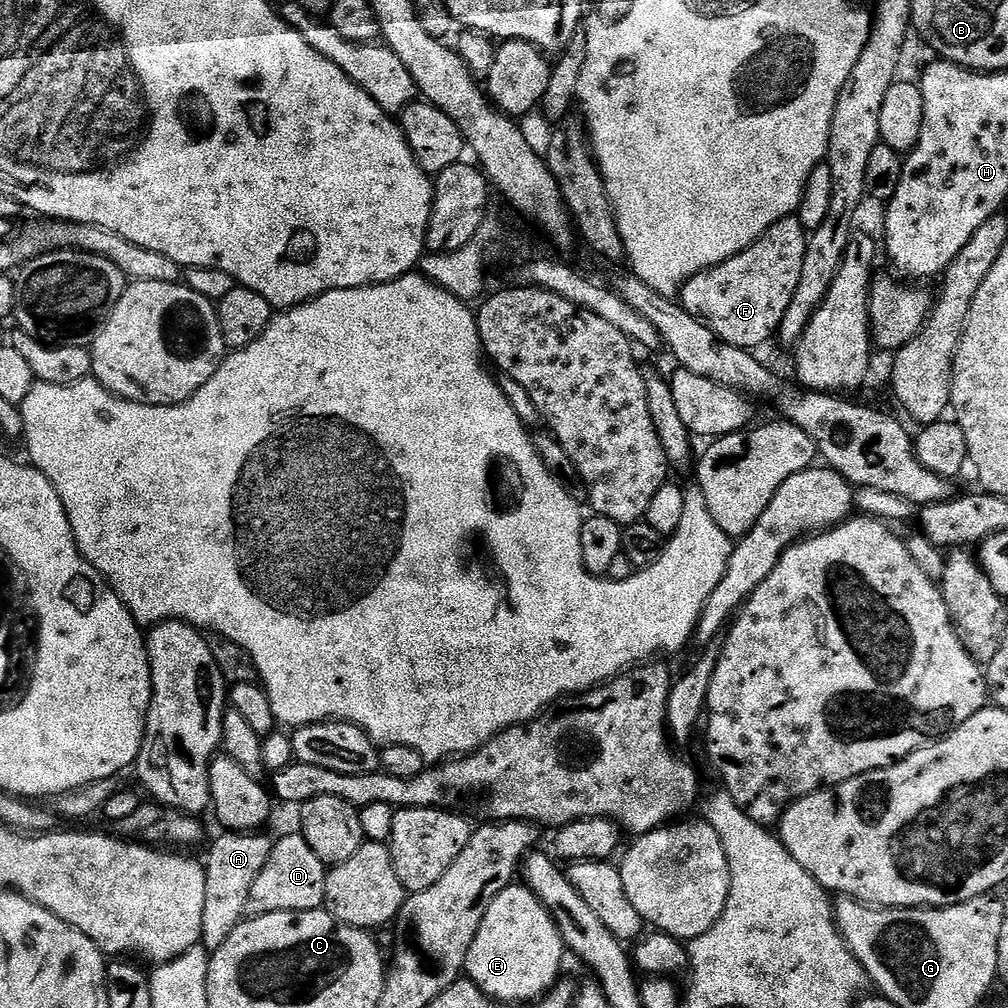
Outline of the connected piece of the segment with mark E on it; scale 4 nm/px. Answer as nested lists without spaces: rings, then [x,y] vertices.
[[[512,883],[498,894],[498,898],[494,898],[494,902],[490,902],[486,918],[482,918],[478,934],[474,934],[470,954],[466,954],[464,963],[467,979],[473,980],[490,999],[498,1000],[504,1006],[524,1004],[527,1000],[535,1002],[547,996],[556,985],[556,981],[561,979],[560,967],[564,964],[565,956],[563,951],[552,952],[552,936],[554,940],[554,921],[551,912],[527,886]]]

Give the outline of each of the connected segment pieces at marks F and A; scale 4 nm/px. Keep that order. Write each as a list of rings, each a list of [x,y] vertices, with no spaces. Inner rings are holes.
[[[796,214],[782,218],[777,224],[770,226],[770,230],[766,230],[761,240],[755,240],[734,258],[690,278],[678,293],[679,303],[694,318],[708,324],[716,336],[730,342],[730,346],[760,350],[771,336],[773,339],[779,333],[786,306],[790,306],[790,298],[794,298],[794,290],[798,290],[798,278],[802,278],[802,262],[808,249],[808,237],[809,233]]]
[[[225,831],[212,845],[209,843],[208,860],[203,861],[206,874],[206,906],[202,914],[202,934],[200,944],[209,953],[217,952],[234,934],[234,930],[246,916],[246,902],[250,898],[250,889],[254,886],[254,878],[262,874],[262,866],[266,866],[266,858],[272,853],[273,837],[263,836],[263,831],[229,832]]]

